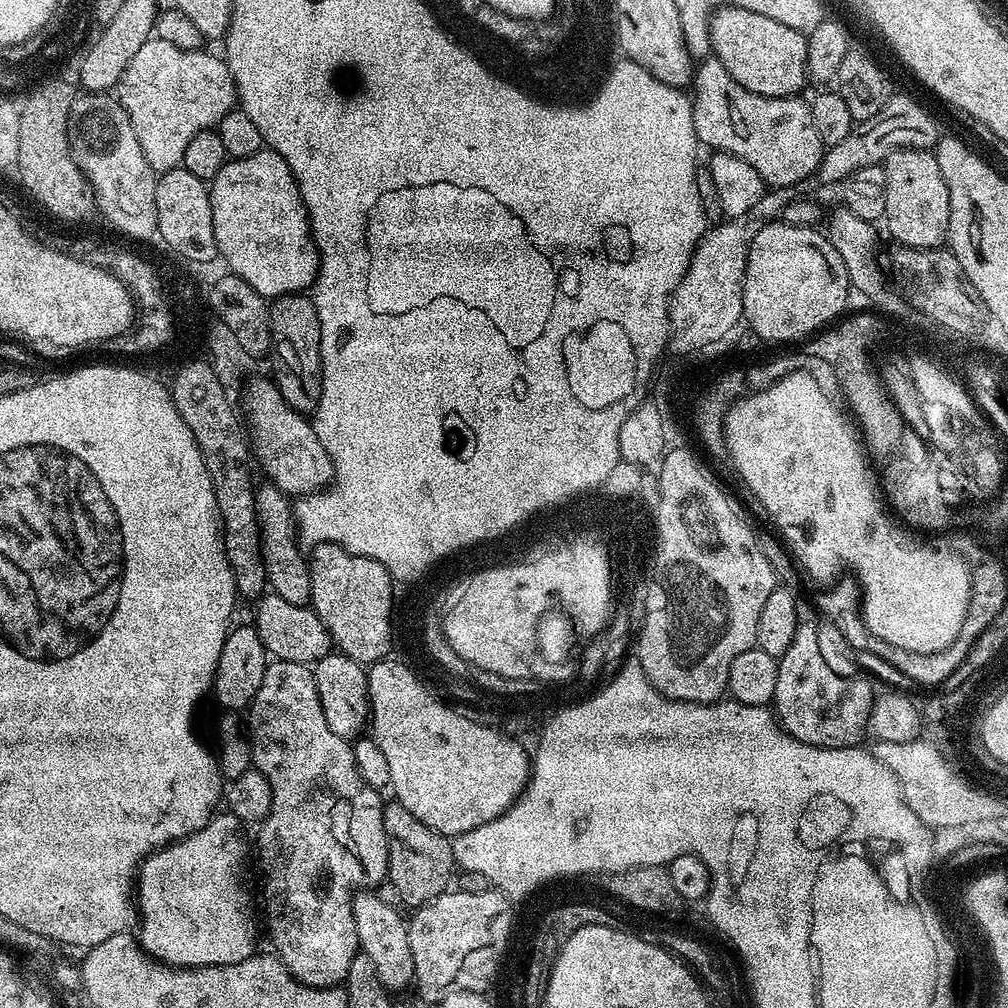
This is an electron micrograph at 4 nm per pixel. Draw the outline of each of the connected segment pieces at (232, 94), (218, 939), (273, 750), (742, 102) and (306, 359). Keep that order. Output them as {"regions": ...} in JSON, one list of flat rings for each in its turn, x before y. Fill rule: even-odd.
{"regions":[[[149,38,145,44,138,46,138,54,128,60,126,70,122,70,122,78,115,86,115,99,123,106,124,115,130,118,138,146,142,146,146,162,150,162,152,171,157,174,181,167,190,138,199,132,215,129,225,114,237,107,236,83,227,62,217,53,215,56,212,52,204,51,200,48,179,48,165,40]],[[220,810,213,815,212,819,206,822,206,826,202,826,202,830,198,830,194,834,184,836,180,840,173,840,171,844,167,844,164,848,157,848,146,859,140,863,138,879,135,881,134,888,138,893,138,928,140,924,140,932,138,931,138,939,141,948,152,957,153,960,166,964,174,968,206,968,210,964,233,964,234,962,242,962,246,958,250,958,256,951,256,912,258,916,258,908,252,905,252,888,248,885,248,848,244,845,244,832,240,820,230,811]],[[273,659,269,663,266,674,262,674,262,686,258,690,258,694,254,694,252,703,248,705,246,709,246,728,250,733,250,743,252,746,252,762,254,768,261,772,268,780,270,784,270,794,273,795,273,801,270,802,270,810,267,817,265,817,263,823,259,825,260,837,256,840,256,848,260,851,260,872,264,875,264,908,262,904,262,912,268,915,268,936,272,939,275,955,279,956,280,960,288,967,289,974,298,982,302,982,306,986,311,988,335,988,343,985,346,974,350,970,350,962,358,954,358,945,356,938,356,928,354,922,354,914,352,913,352,898,353,895,361,890,375,889,375,884,384,884,388,875,388,839,386,838,386,830,384,829,384,805,385,801,380,800,381,793,377,789,368,785,358,772,358,766,355,765,355,754,353,752,353,745,349,741,344,740,338,734,334,734,334,730,330,730,330,726,326,726,326,714,322,714,322,706,320,705,320,699,318,698,318,690,316,689,316,673,307,664,299,664,298,662,286,662,285,660]],[[709,58,695,65,691,87,696,93,691,93,692,113,694,114,694,130,697,141,704,144,712,152,725,152,742,158,742,162,750,162,754,170,764,180,765,185,776,187,790,186,808,177,817,175,817,168,824,157,826,147,820,140,815,129,814,116,811,114,811,103,795,96,763,96,746,90,726,70,721,60]],[[293,294,278,296,271,301,270,334,272,335,271,355,276,356,276,388,286,398,286,402,295,412,303,414,315,413,318,398,322,394,322,378,320,367,320,323,318,310,314,306,311,295]]]}

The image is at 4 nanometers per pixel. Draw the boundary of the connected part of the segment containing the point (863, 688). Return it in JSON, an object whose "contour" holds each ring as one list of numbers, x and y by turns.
{"contour":[[801,622,794,630,794,640,786,649,786,654,778,658,778,682,774,686,774,715,781,728,798,738,803,744,819,748,850,748,861,743,868,732,868,719,872,709,874,691,868,680,856,675,836,674,826,666,821,651,818,650,818,634,815,623]]}

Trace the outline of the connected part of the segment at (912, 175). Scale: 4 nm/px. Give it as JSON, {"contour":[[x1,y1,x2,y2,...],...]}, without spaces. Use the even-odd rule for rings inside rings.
{"contour":[[899,148,889,152,882,164,884,202,882,216,888,219,888,232,896,242,904,241,921,248,938,248,947,241,950,222,950,194,931,151]]}

